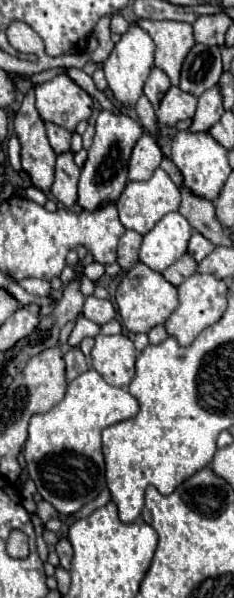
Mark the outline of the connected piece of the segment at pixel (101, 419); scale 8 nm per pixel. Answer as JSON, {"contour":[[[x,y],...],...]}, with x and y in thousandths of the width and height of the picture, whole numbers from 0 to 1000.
{"contour":[[[380,617],[286,644],[261,674],[201,691],[132,697],[98,761],[158,821],[252,855],[252,861],[286,865],[329,858],[449,818],[432,721],[466,711],[560,701],[585,687],[594,674],[543,651],[449,640],[415,620]]]}

